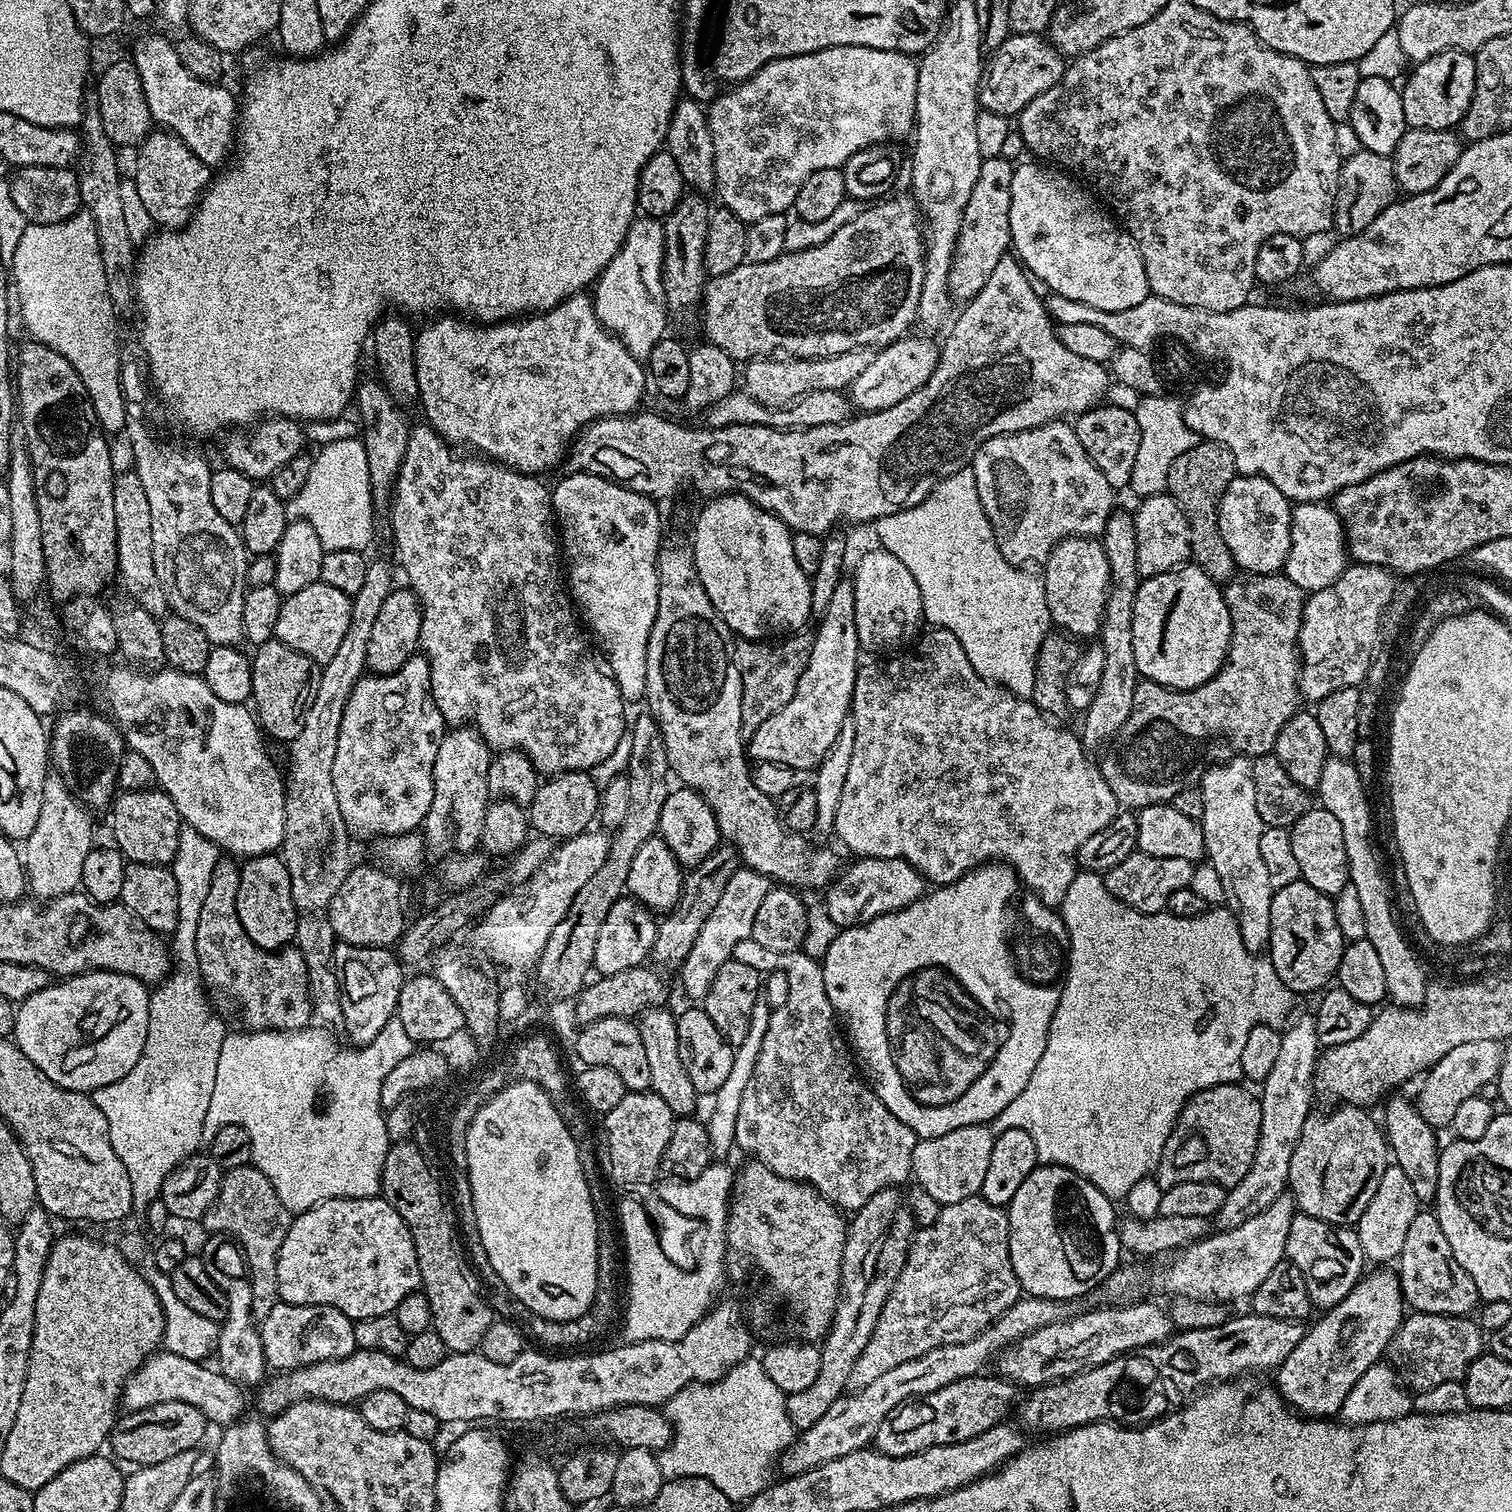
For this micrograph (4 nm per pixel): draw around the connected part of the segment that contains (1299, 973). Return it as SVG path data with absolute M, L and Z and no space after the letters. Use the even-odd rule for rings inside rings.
M1301 879L1273 891L1266 956L1291 992L1319 993L1327 989L1333 983L1338 962L1342 962L1345 943L1342 930L1338 930L1338 918L1334 918L1333 897L1314 890Z

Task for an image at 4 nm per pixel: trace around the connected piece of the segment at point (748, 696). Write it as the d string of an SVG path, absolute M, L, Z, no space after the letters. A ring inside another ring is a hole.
M801 630L785 635L775 642L764 640L735 641L736 665L738 674L742 678L742 726L740 732L745 738L754 734L766 718L778 714L790 698L794 698L794 690L798 690L798 678L802 678L802 670L806 670L806 662L810 662L810 650L812 649L813 633Z

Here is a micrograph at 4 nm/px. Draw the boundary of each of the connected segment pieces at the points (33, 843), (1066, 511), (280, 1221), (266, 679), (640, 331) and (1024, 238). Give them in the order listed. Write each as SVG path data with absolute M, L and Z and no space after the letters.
M59 774L49 775L42 786L42 810L38 810L34 834L22 844L24 872L28 875L31 895L36 895L33 897L37 901L47 902L80 888L82 865L94 846L91 815L93 813L80 803L76 793L64 785Z
M1051 420L1049 424L1043 424L1041 428L1031 428L1030 430L1011 432L1005 436L990 438L977 450L975 456L972 457L970 467L974 478L978 482L978 498L982 498L982 506L986 510L988 521L994 530L994 538L996 539L997 546L1000 547L1002 558L1006 558L1006 562L1017 566L1043 565L1044 561L1048 559L1048 556L1054 550L1056 543L1064 540L1067 536L1099 537L1103 533L1106 522L1112 517L1114 511L1114 505L1112 505L1114 490L1110 486L1110 482L1106 482L1106 478L1102 478L1102 470L1098 470L1094 466L1094 462L1090 462L1086 450L1082 450L1082 442L1078 442L1078 434L1076 433L1075 427L1071 423L1063 420Z
M252 1164L224 1172L218 1198L204 1215L202 1227L205 1228L205 1233L225 1232L244 1247L244 1257L248 1259L248 1273L254 1290L252 1318L257 1322L264 1320L266 1314L270 1314L270 1310L281 1303L276 1273L278 1250L282 1250L282 1242L286 1242L292 1218L293 1213L282 1206L282 1198L278 1198L270 1178L266 1178L266 1174L259 1172Z
M275 638L255 645L250 659L251 703L254 705L254 715L261 729L271 739L273 736L276 740L291 742L298 738L298 734L302 734L302 726L306 726L306 714L310 714L310 706L314 706L314 694L318 694L320 668L313 660L306 658L306 654Z
M641 215L633 220L618 254L594 285L592 304L602 326L620 337L636 360L647 361L650 350L665 339L664 327L670 324L664 297L664 225L659 219Z
M1040 162L1032 163L1036 164L1017 163L1012 170L1014 182L1010 182L1011 247L1020 263L1041 285L1044 283L1049 288L1049 293L1062 298L1094 306L1103 312L1130 310L1130 306L1138 306L1138 302L1150 293L1142 254L1130 234L1105 211L1101 201L1071 175Z

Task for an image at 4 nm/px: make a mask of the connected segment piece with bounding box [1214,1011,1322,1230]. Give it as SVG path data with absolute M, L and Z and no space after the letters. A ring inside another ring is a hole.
M1308 1011L1298 1016L1283 1029L1278 1058L1270 1069L1270 1074L1266 1074L1266 1078L1259 1085L1262 1126L1258 1134L1258 1146L1254 1150L1254 1162L1250 1162L1246 1178L1225 1191L1222 1206L1214 1217L1217 1229L1242 1226L1246 1218L1254 1218L1254 1214L1266 1210L1270 1202L1283 1195L1289 1187L1290 1158L1293 1157L1299 1134L1302 1133L1303 1123L1314 1108L1312 1075L1316 1069L1316 1057L1322 1051L1316 1033L1315 1015Z

